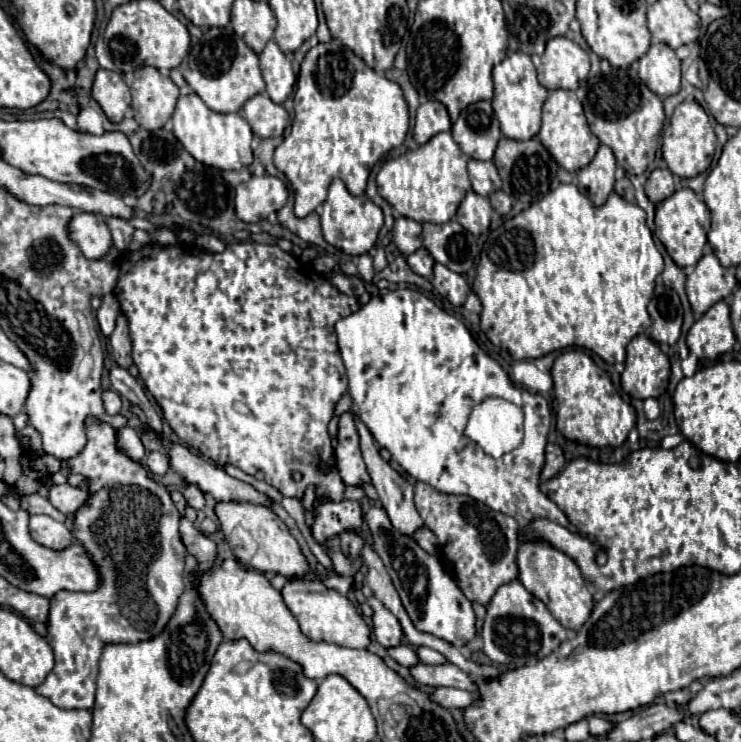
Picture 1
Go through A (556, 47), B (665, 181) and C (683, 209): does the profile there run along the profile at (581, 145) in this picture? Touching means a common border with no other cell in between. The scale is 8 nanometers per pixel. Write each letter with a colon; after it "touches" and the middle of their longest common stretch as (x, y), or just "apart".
A: touches (564, 88)
B: apart
C: apart

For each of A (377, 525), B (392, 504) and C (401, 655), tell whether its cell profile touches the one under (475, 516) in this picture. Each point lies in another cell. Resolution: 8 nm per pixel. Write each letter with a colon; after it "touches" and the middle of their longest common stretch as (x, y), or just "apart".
A: touches (460, 586)
B: touches (415, 505)
C: apart

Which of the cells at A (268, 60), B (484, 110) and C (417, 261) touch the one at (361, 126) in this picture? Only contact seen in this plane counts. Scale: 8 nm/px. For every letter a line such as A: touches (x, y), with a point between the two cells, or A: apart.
A: touches (295, 84)
B: apart
C: apart

